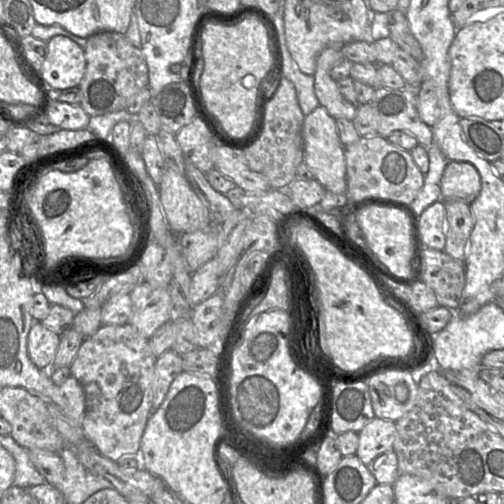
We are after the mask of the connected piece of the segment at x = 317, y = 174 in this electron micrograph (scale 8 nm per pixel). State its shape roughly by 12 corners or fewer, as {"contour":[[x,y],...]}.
{"contour":[[320,105],[303,122],[303,162],[345,195],[345,146]]}

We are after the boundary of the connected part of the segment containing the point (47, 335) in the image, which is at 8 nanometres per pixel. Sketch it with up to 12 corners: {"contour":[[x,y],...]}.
{"contour":[[34,321],[27,337],[32,363],[53,363],[60,336]]}

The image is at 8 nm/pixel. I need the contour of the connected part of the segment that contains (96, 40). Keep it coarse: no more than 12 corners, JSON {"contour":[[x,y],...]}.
{"contour":[[125,34],[87,38],[80,106],[125,109],[148,87],[140,48]]}

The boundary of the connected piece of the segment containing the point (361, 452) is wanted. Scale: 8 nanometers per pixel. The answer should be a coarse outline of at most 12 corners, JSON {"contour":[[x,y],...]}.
{"contour":[[375,417],[358,435],[367,466],[393,451],[396,424]]}

